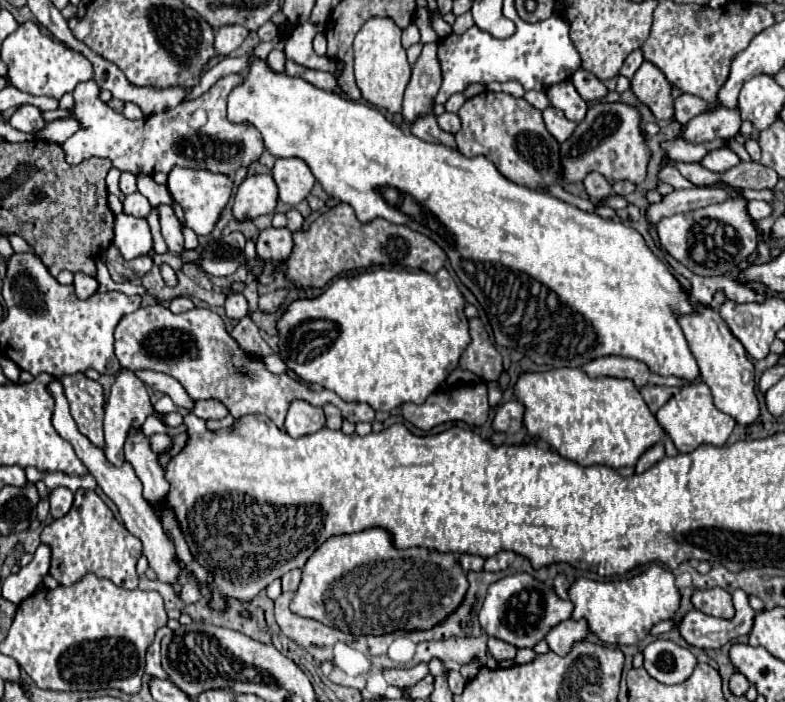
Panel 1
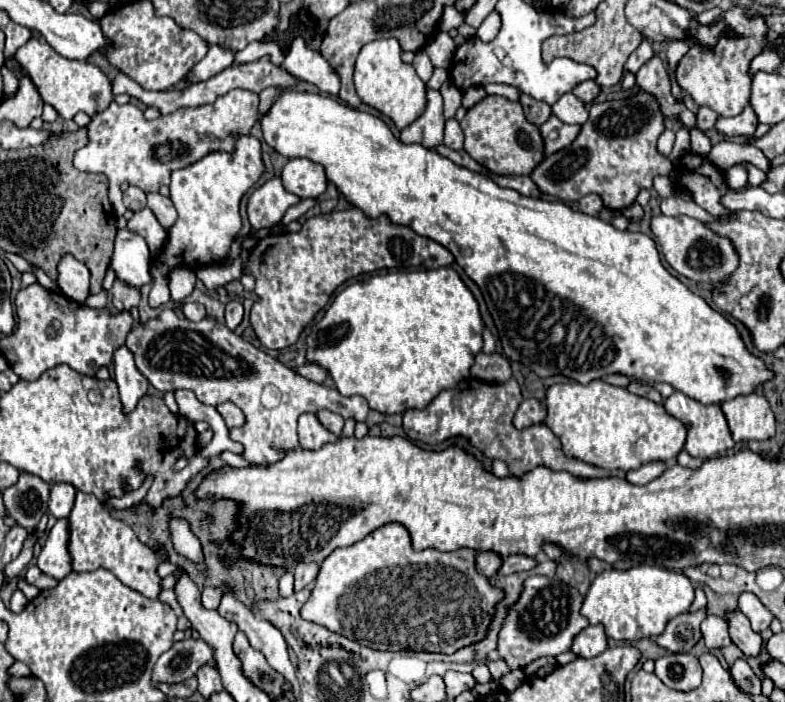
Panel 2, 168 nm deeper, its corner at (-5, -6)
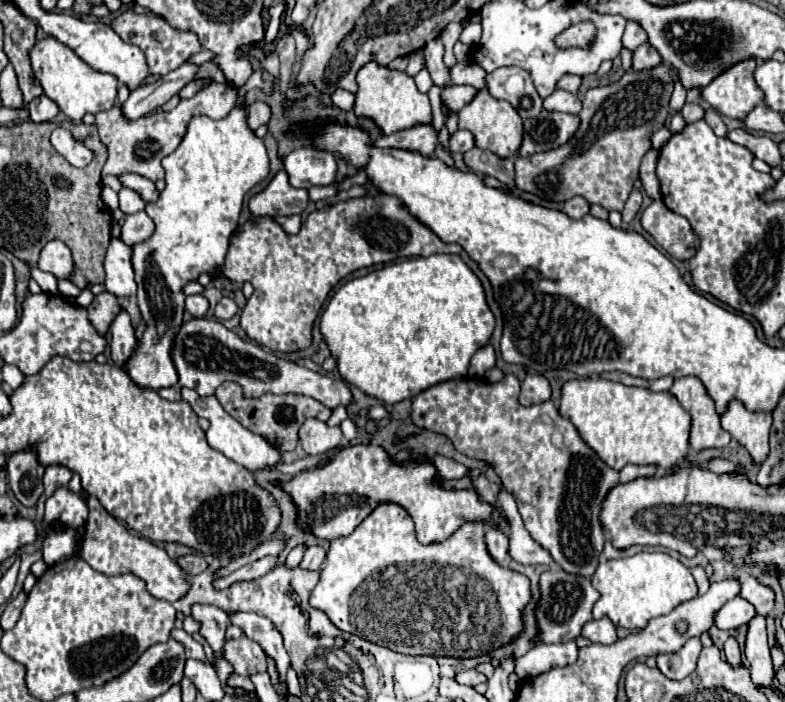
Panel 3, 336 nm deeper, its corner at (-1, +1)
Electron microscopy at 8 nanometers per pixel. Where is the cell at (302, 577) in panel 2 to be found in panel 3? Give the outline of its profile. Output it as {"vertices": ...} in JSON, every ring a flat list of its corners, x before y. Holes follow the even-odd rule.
{"vertices":[[310,546,302,558,300,568,304,570,318,570,326,558,326,550,322,546]]}

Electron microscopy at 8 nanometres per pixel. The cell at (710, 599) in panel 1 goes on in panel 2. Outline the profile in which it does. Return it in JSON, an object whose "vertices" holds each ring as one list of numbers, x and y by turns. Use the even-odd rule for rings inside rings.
{"vertices":[[734,609,734,611,728,611,724,615,724,619,728,623,730,639,744,651,744,655,748,655,748,657,758,655,764,641,762,641,762,637,758,633,752,631,748,617,740,609]]}

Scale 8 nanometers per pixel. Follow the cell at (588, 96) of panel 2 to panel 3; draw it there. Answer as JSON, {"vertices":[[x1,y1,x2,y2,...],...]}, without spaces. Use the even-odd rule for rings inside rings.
{"vertices":[[568,74,568,76,562,76,562,78,558,80,556,88,562,88,562,90,568,90,568,92,576,94,576,92,578,92,580,82,582,82,582,78,580,78,580,76,572,76,572,74]]}

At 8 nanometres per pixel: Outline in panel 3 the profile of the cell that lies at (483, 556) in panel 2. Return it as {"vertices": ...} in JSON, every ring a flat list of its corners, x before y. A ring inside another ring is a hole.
{"vertices":[[486,526,486,546,488,552,492,554,492,558,502,564,504,558,508,556,508,536,504,530,496,528,496,526]]}

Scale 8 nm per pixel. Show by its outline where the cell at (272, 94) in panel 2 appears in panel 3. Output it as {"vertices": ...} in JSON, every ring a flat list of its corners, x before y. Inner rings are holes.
{"vertices":[[254,102,248,108,248,128,256,130,258,126,266,124,270,120,270,116,272,116,272,112,270,112,270,108,264,102]]}

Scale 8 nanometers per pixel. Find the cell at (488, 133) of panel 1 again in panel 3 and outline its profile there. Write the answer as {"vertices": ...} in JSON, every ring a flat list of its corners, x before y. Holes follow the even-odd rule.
{"vertices":[[480,90,470,104,466,104,458,114,458,128,470,130,476,138,476,146,490,150,502,158,508,158,518,152,522,144,522,118,512,108,512,104,504,100,496,100,488,94,488,90]]}

